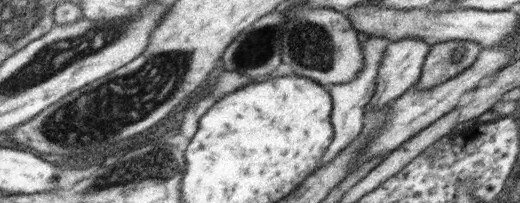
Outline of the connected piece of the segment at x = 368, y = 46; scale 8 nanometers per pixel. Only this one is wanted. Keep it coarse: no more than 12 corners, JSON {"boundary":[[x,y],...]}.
{"boundary":[[368,36],[363,67],[348,82],[326,87],[334,138],[316,169],[363,129],[364,106],[375,91],[390,39]]}

